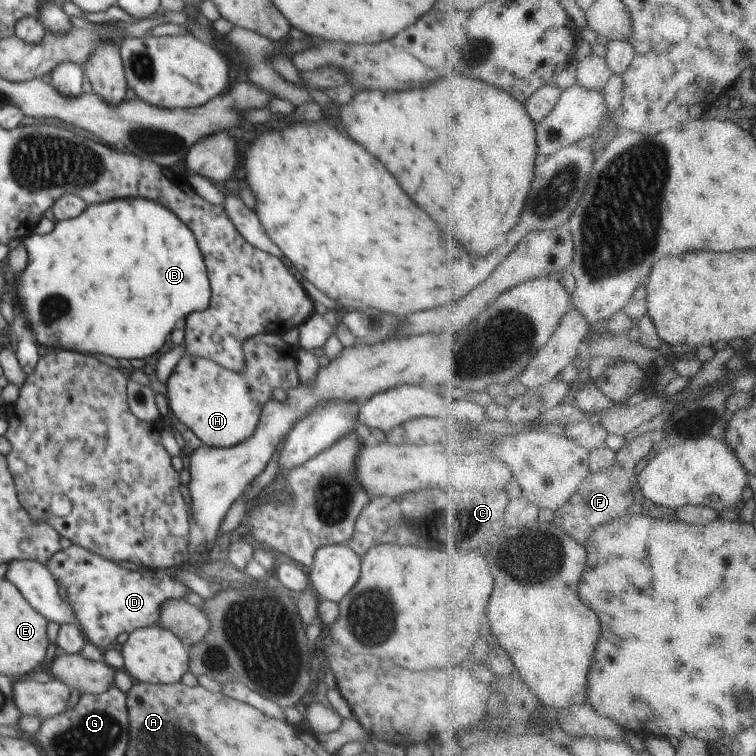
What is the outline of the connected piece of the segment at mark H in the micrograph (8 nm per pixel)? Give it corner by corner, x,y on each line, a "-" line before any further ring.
184,354
180,361
173,369
168,381
166,382
167,399
169,400
169,410
173,419
180,421
186,428
189,428
196,434
196,436
206,446
230,448
244,442
244,440
250,438
258,426
258,420
260,420
260,414
262,414
262,408
264,404
272,397
272,380
276,380
276,384
280,382
280,370
264,370
264,384
258,386
258,388
250,388
246,382
244,382
244,372
234,372
199,356
192,356
192,354

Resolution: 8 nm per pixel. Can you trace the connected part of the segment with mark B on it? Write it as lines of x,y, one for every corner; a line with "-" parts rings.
124,198
124,200
110,200
102,204
87,205
86,210
78,216
68,220
58,221
54,225
54,230
45,235
34,233
32,236
22,240
28,253
28,266
22,270
20,276
14,278
14,286
18,286
18,296
22,306
26,308
24,315
26,326
30,326
34,334
34,342
40,348
41,353
47,351
70,351
78,354
101,354
112,356
112,358
132,360
132,358
148,358
153,356
166,344
170,332
176,326
176,320
188,316
194,310
206,308
210,300
210,284
208,284
208,274
206,274
206,264
204,256
198,248
198,242
192,234
192,230
166,206
144,200
144,198

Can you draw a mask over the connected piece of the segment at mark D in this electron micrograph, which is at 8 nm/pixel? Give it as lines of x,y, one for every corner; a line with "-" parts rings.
74,544
53,554
45,565
58,586
66,589
68,602
76,612
77,624
86,641
102,651
114,643
121,632
130,634
133,630
157,625
160,604
166,600
184,599
191,592
174,578
174,569
128,570

